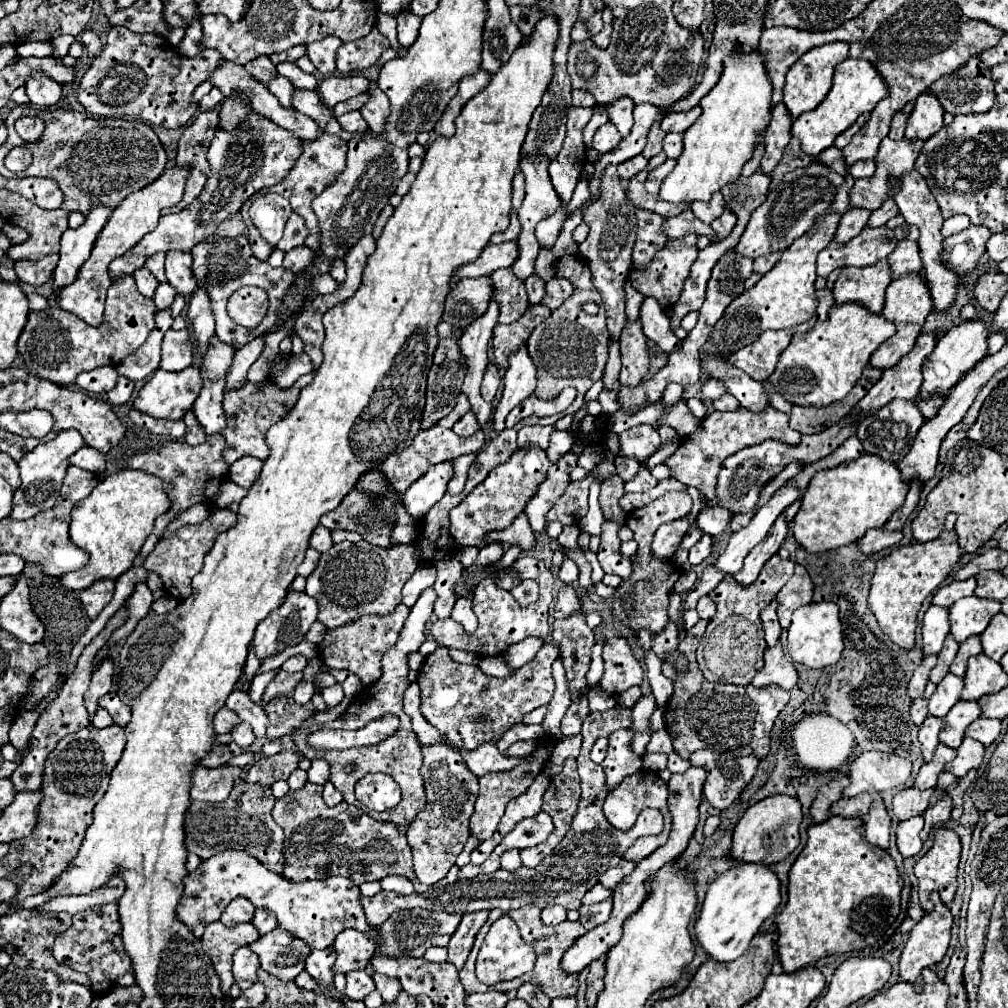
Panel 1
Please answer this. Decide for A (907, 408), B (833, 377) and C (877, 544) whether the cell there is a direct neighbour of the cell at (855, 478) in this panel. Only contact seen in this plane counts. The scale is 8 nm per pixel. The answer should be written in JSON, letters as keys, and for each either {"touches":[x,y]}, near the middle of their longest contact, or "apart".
{"A":{"touches":[882,458]},"B":"apart","C":{"touches":[870,528]}}

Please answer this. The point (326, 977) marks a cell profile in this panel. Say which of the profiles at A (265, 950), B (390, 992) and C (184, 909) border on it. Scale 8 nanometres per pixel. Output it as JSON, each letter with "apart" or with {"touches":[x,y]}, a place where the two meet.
{"A":{"touches":[305,958]},"B":"apart","C":{"touches":[321,948]}}

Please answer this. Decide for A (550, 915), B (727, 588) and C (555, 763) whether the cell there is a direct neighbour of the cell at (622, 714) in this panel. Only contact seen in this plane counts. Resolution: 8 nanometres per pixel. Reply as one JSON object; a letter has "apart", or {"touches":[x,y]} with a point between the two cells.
{"A":{"touches":[554,904]},"B":"apart","C":{"touches":[581,745]}}

